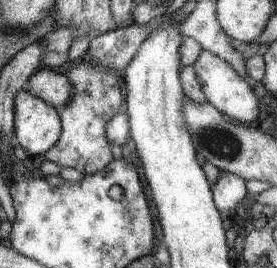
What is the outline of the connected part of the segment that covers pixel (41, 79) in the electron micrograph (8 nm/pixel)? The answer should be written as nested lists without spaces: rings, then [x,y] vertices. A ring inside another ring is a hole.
[[[44,67],[30,77],[27,89],[34,92],[34,96],[38,94],[38,98],[54,105],[60,113],[66,110],[64,106],[72,96],[72,84],[68,76]]]

